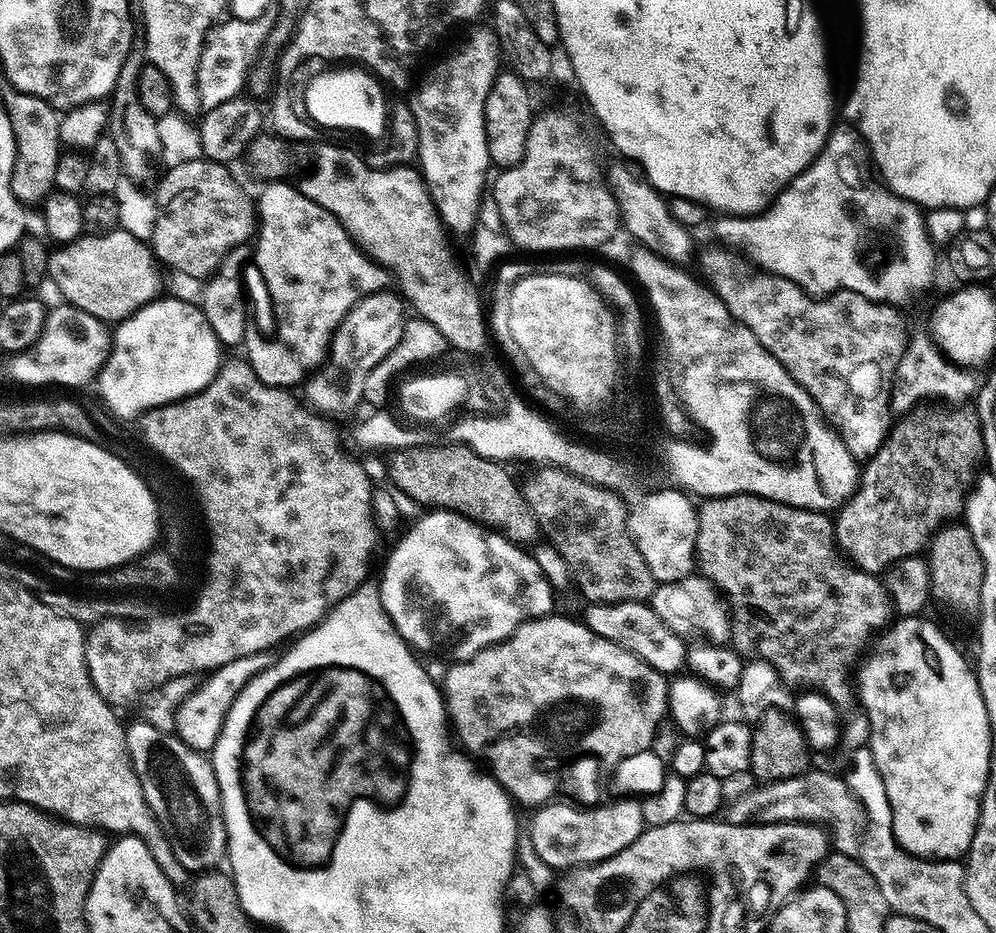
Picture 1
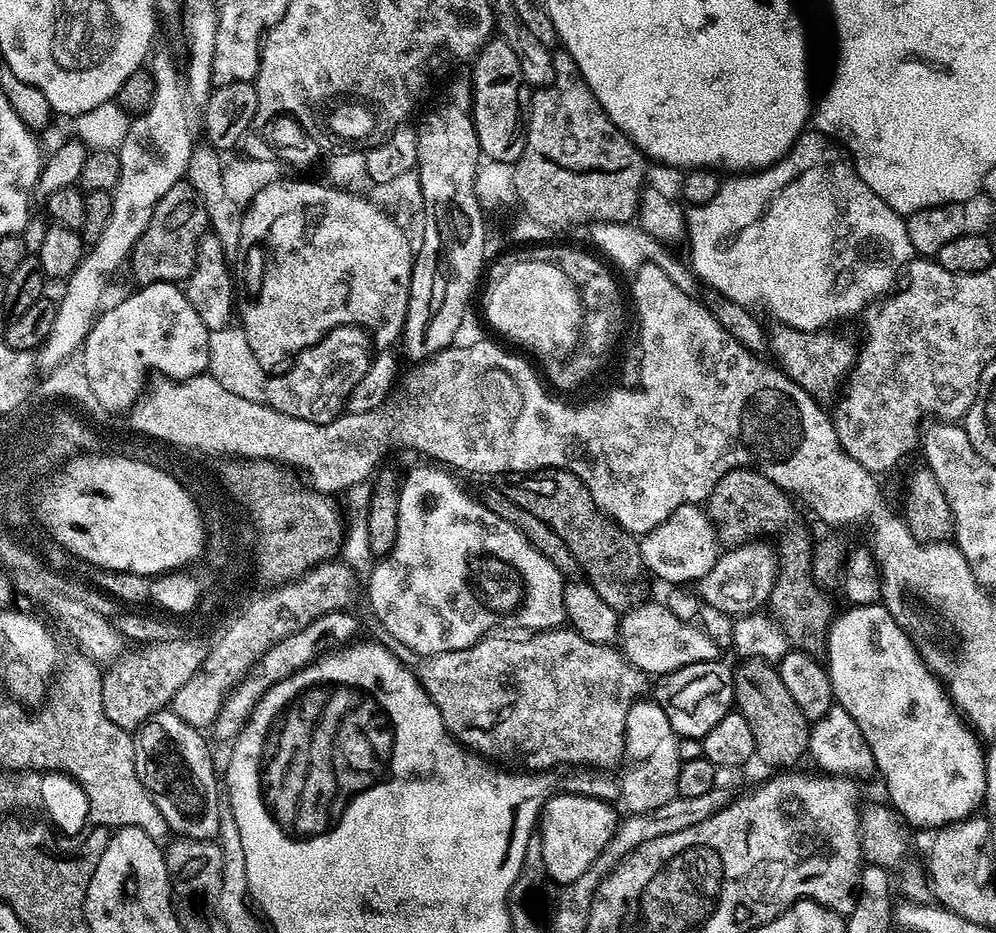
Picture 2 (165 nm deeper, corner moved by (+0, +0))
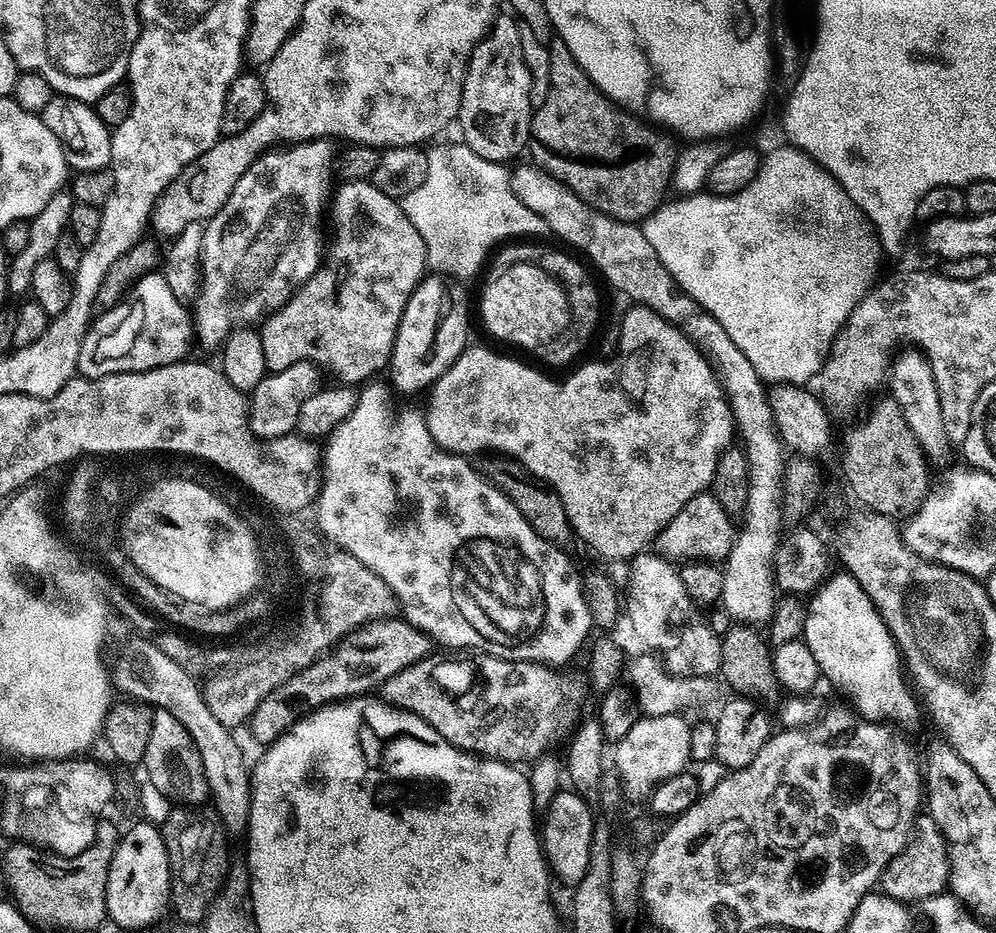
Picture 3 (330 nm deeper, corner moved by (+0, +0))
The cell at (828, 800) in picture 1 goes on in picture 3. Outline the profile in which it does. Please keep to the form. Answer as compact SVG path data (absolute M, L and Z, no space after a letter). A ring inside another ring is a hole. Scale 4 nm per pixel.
M927 814L917 815L914 827L903 850L884 868L878 881L883 895L901 902L922 902L930 896L941 895L948 882L948 843L938 830L934 818Z

